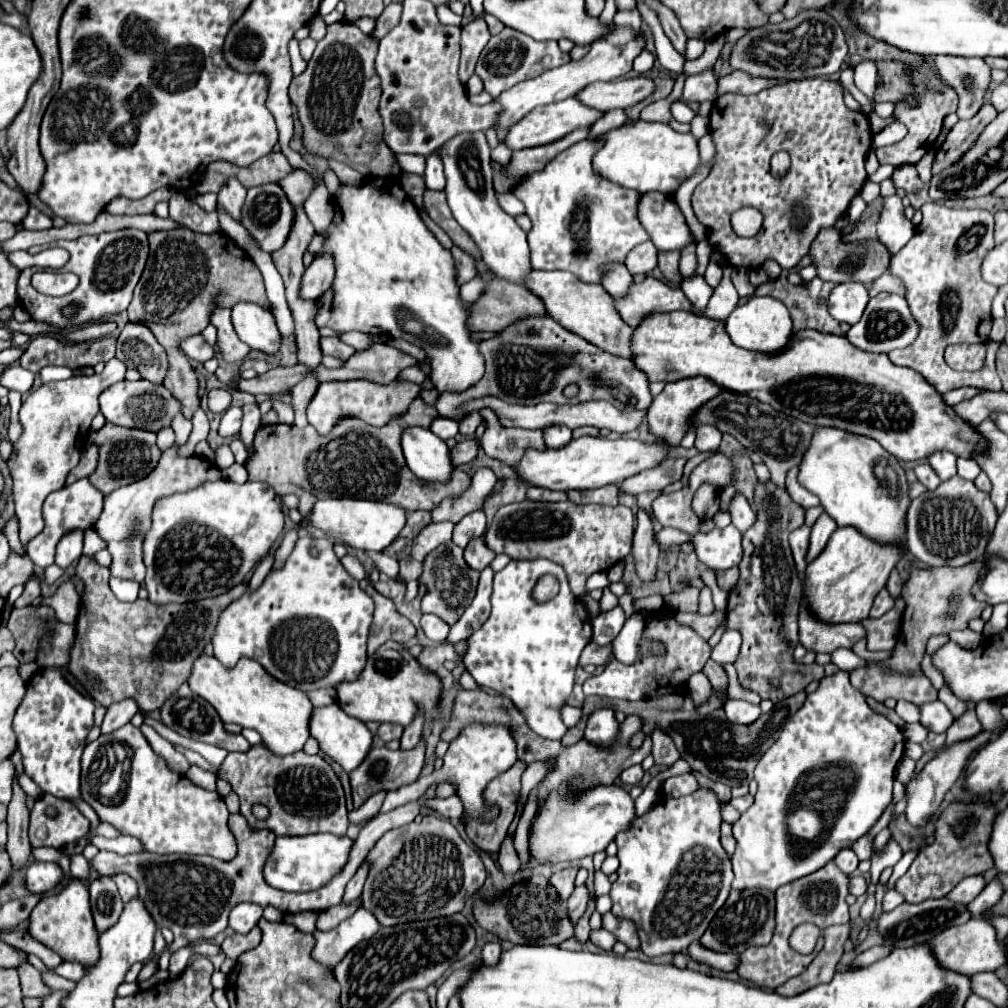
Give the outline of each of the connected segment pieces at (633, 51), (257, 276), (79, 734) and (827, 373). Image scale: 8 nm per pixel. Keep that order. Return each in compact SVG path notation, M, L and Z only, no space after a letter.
M614 27L610 35L606 35L604 39L598 39L598 43L590 45L588 55L584 55L580 61L570 61L562 67L550 69L534 79L526 79L514 87L510 87L508 91L504 91L502 95L498 95L494 101L502 105L502 111L498 113L498 119L494 123L494 129L504 129L508 131L514 123L518 123L518 119L522 119L524 115L528 115L534 107L540 105L550 105L568 97L576 97L578 91L582 91L582 87L596 83L596 81L614 81L618 77L624 77L630 69L632 69L632 61L634 57L644 49L644 37L636 37L632 33L632 29L628 27Z
M182 227L174 231L150 233L148 239L150 257L142 273L142 279L134 289L134 297L128 307L128 319L146 323L158 337L160 345L166 349L168 373L164 385L181 402L182 415L190 419L196 407L200 405L198 379L194 375L192 365L178 349L180 339L196 335L208 325L212 301L218 295L224 307L232 307L240 301L252 301L272 311L272 305L266 299L260 269L238 245L234 245L230 237L218 233L194 233Z
M44 667L42 671L34 673L32 679L26 683L26 695L24 695L24 699L22 699L22 703L20 703L18 711L16 711L16 717L14 717L14 733L16 733L16 737L18 737L18 751L22 753L24 773L26 773L44 793L50 793L50 795L56 795L56 797L62 797L62 799L80 799L80 757L82 757L82 751L84 751L84 747L86 747L86 737L88 737L92 725L94 725L94 701L88 699L88 697L84 697L84 695L80 695L80 693L66 681L66 677L64 677L64 673L62 673L62 667Z
M674 311L674 313L658 313L658 315L650 315L646 317L640 327L634 331L634 337L632 337L632 347L634 347L634 363L638 369L642 369L650 381L678 381L678 379L686 379L686 377L694 377L694 375L704 375L708 379L712 379L714 383L718 383L720 387L724 389L730 389L730 391L736 391L736 393L746 393L762 403L768 403L772 405L776 411L782 411L790 417L796 417L800 421L806 421L810 425L826 425L826 427L838 427L838 429L844 429L844 431L850 431L850 433L856 433L856 435L866 435L866 437L872 437L876 439L886 451L890 451L896 459L900 461L920 461L920 459L926 459L930 457L934 451L950 451L954 453L956 457L964 457L964 459L974 459L976 455L984 455L986 453L986 439L976 431L974 425L962 421L962 417L954 411L952 405L946 405L942 395L930 387L930 383L926 383L926 379L922 379L922 375L918 375L916 371L910 371L908 367L898 367L894 363L890 363L888 355L870 355L866 351L858 351L846 337L842 335L832 335L832 333L820 333L820 331L814 331L814 329L802 329L798 333L794 333L790 337L790 345L784 349L784 351L778 351L778 355L760 355L758 351L746 351L738 345L732 343L732 339L726 335L726 329L724 329L724 321L716 321L716 319L708 319L708 317L700 317L700 315L694 315L694 313L688 313L688 311Z

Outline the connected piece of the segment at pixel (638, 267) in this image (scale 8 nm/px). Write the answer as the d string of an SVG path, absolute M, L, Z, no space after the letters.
M650 241L634 247L626 257L626 267L632 275L638 275L638 273L648 275L650 271L656 269L656 265L658 265L658 249Z

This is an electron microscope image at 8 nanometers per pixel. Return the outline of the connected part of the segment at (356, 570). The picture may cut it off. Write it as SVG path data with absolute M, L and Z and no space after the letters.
M350 555L342 557L342 565L344 565L344 569L346 569L356 581L360 581L360 579L366 577L366 569L362 567L362 563L360 563L356 557L350 557Z

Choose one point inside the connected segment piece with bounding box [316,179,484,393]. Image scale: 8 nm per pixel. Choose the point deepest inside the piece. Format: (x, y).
(391, 271)

